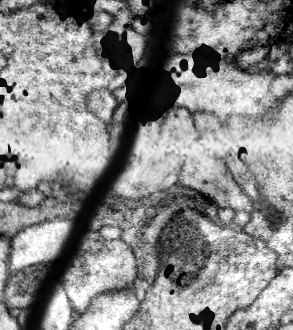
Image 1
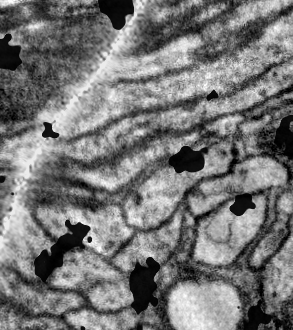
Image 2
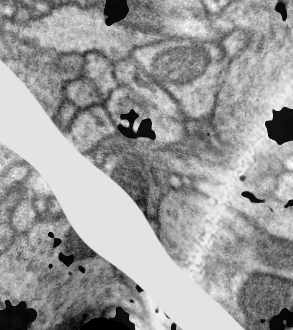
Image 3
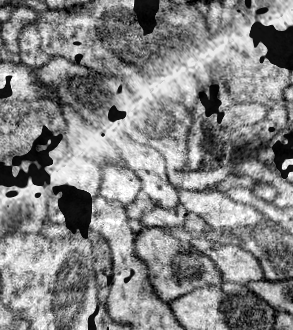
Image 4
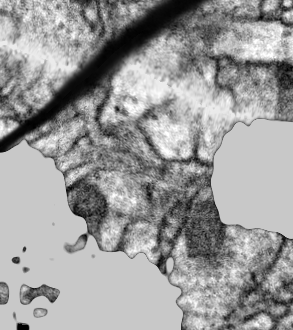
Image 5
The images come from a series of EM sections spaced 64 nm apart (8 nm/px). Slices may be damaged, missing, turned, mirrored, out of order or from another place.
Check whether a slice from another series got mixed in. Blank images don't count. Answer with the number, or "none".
2

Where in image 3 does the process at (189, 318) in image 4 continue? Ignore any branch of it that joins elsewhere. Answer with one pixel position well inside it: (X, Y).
(262, 305)

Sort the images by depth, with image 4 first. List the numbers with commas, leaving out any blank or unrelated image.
4, 5, 1, 3

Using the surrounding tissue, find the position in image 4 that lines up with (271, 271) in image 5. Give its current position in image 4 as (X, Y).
(10, 326)

